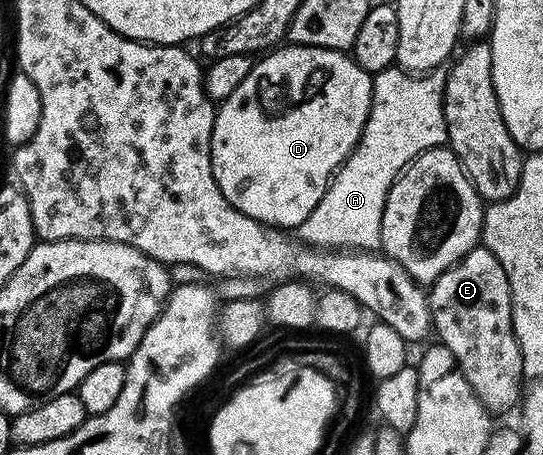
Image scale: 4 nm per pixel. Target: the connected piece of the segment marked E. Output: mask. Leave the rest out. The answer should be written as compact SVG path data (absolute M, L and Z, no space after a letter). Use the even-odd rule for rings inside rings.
M484 246L472 248L457 264L450 266L439 278L433 281L427 292L430 306L432 331L441 335L440 343L454 355L457 368L466 376L471 390L490 414L516 409L523 396L523 358L521 347L513 333L513 299L507 282L507 274Z

